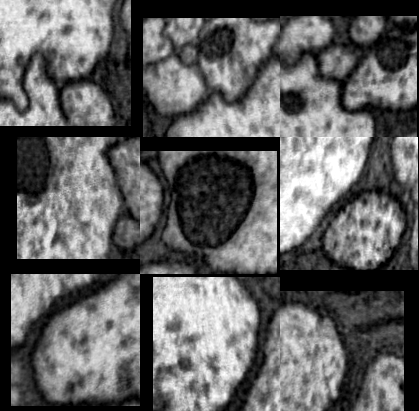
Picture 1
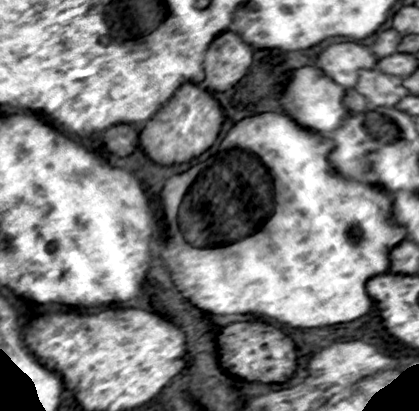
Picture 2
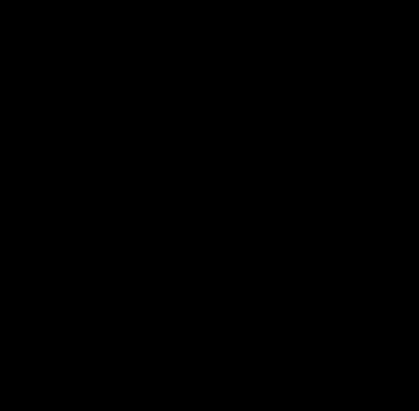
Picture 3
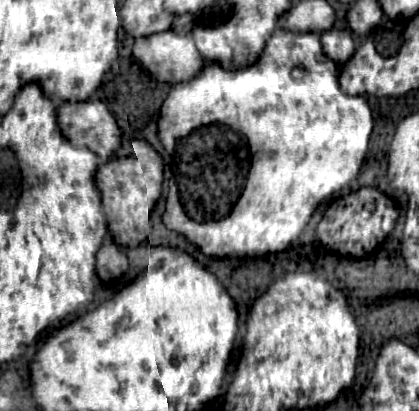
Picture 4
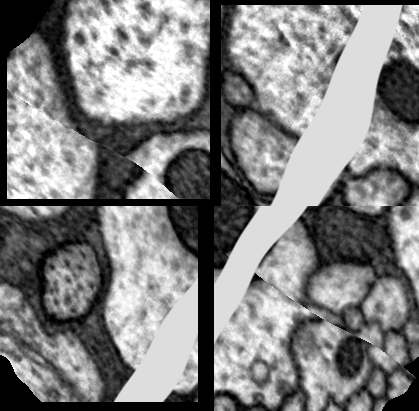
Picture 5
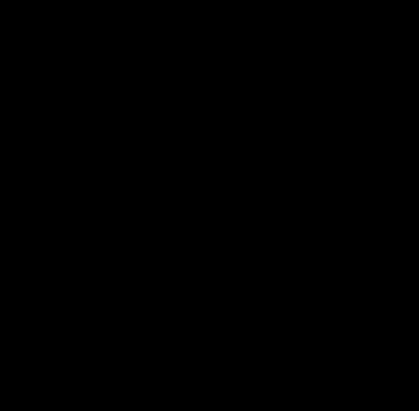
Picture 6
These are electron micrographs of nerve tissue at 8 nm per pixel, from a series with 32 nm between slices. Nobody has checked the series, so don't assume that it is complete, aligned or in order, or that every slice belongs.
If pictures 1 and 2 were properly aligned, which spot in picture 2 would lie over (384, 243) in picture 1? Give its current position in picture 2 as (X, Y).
(258, 370)

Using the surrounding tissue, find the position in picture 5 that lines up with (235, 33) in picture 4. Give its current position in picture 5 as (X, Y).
(323, 354)

